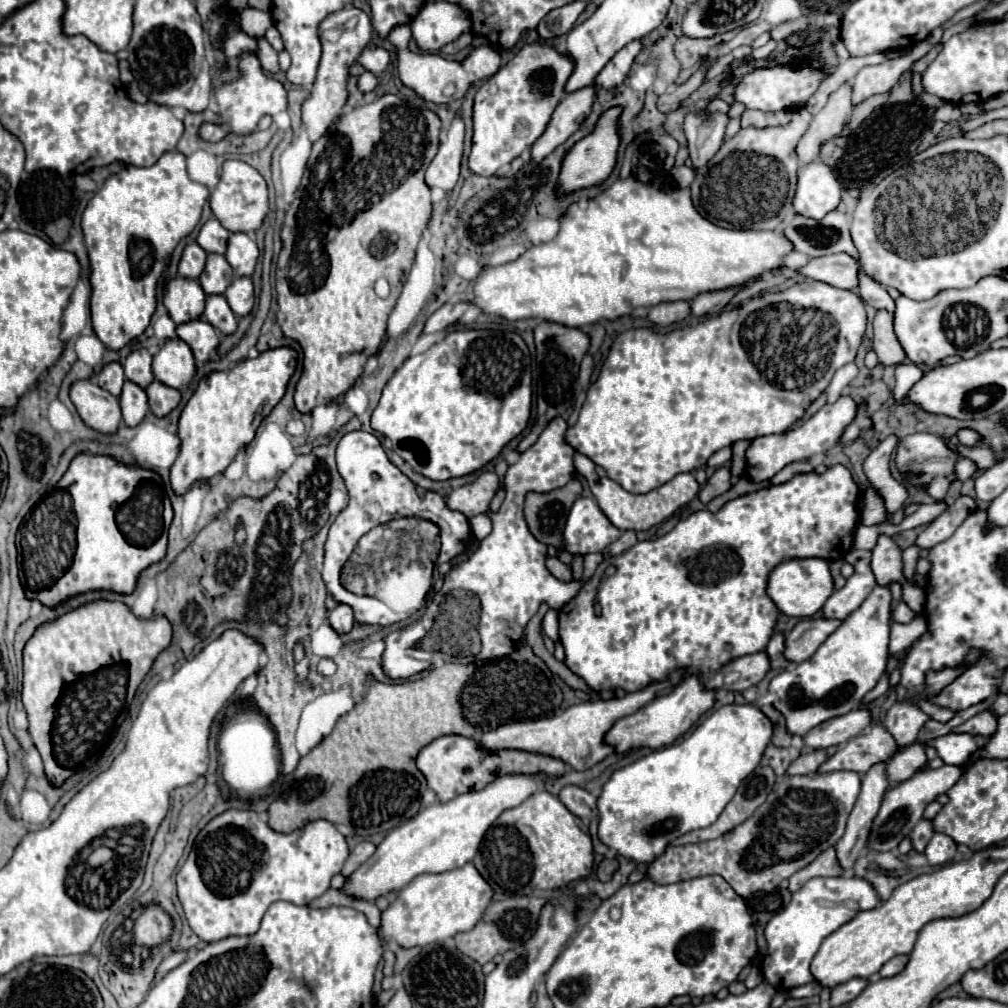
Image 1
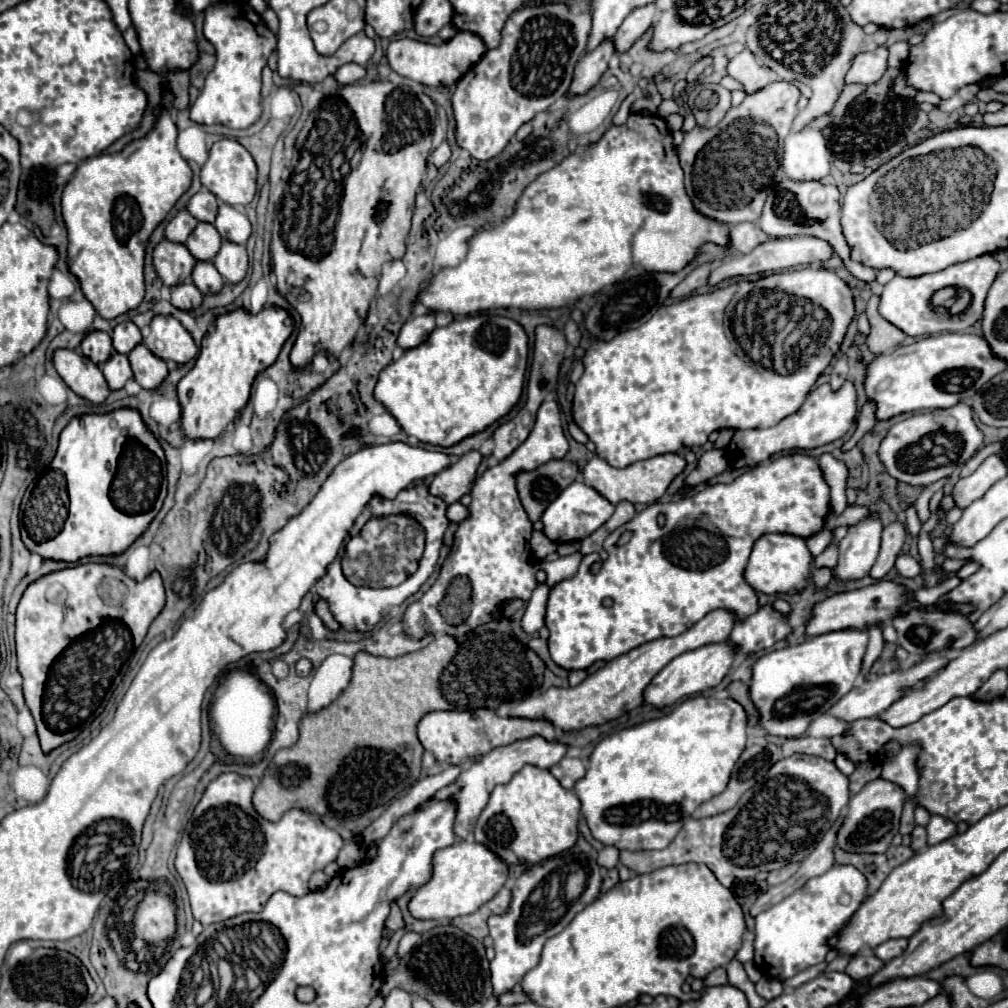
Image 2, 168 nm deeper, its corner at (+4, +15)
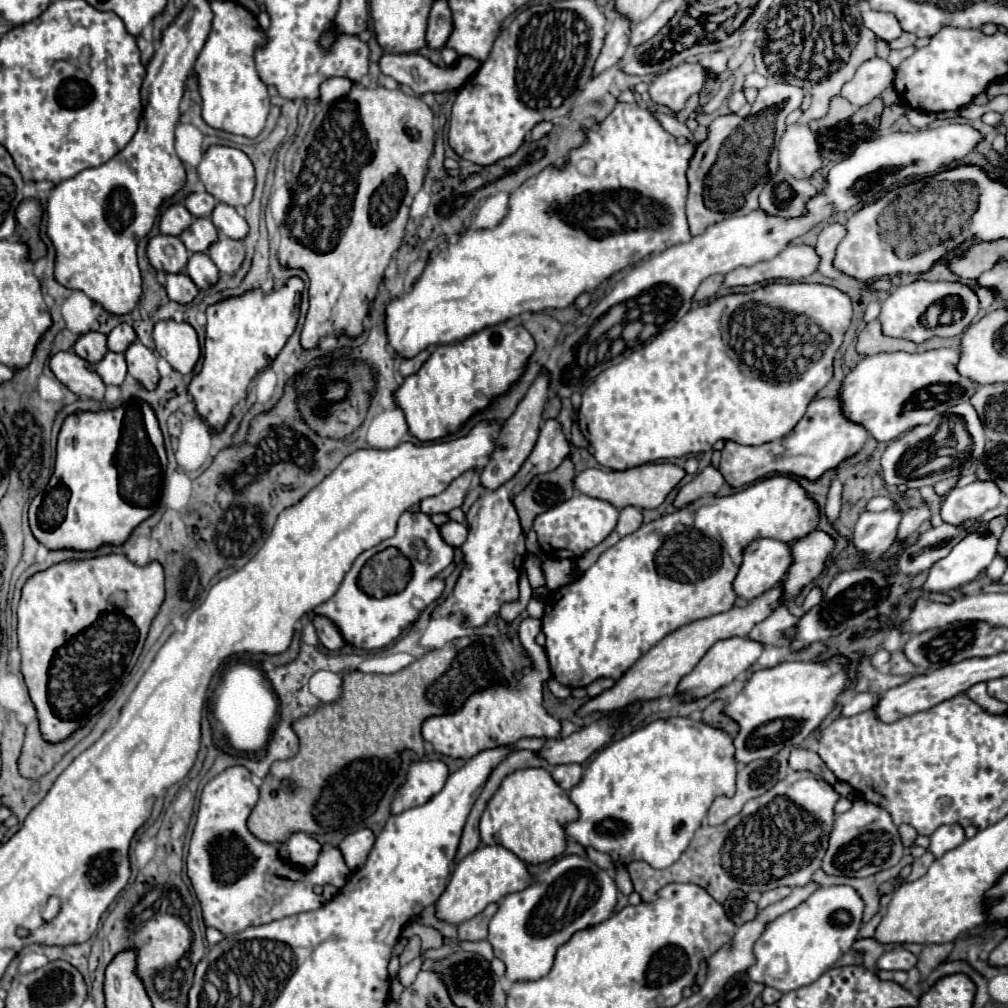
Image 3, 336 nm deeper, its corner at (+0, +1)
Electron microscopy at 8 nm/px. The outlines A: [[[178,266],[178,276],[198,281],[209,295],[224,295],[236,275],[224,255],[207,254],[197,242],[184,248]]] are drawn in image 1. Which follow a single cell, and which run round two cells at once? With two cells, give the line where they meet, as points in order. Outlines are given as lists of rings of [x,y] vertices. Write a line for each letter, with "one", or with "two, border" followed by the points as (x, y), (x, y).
A: two, border (208, 254), (206, 264), (198, 280)

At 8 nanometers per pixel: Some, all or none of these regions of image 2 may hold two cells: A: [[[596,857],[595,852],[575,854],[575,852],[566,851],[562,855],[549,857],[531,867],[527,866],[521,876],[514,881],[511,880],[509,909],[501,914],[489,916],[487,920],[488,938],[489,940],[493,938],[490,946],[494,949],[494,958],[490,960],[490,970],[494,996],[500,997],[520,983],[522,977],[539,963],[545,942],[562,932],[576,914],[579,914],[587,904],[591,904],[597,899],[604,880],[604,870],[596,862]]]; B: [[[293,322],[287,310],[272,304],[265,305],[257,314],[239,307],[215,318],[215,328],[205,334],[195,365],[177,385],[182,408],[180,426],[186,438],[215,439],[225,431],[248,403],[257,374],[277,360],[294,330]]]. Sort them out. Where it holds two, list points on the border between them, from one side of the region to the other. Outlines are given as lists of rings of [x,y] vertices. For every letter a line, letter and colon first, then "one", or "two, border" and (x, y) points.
A: one
B: one

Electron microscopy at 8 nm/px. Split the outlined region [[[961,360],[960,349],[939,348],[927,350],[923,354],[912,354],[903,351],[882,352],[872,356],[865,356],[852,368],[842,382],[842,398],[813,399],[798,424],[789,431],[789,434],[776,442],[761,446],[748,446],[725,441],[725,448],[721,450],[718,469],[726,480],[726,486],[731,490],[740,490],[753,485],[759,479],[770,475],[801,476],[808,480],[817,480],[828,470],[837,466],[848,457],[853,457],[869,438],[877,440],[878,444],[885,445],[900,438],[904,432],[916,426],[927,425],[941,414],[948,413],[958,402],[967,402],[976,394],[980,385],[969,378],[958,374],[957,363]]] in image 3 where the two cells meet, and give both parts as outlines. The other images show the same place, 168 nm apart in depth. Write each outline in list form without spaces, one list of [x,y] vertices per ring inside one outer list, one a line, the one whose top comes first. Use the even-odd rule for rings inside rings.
[[[946,347],[927,350],[923,354],[907,354],[907,352],[898,351],[865,356],[855,368],[850,370],[851,372],[842,382],[842,412],[850,421],[863,426],[878,444],[888,444],[916,426],[931,423],[939,414],[947,417],[954,405],[958,402],[970,401],[976,394],[980,385],[958,374],[959,360],[961,360],[960,349]]]
[[[842,398],[813,399],[793,430],[776,442],[748,446],[725,441],[718,469],[726,480],[727,488],[733,486],[731,490],[744,489],[774,474],[801,476],[816,481],[826,471],[836,469],[843,460],[853,457],[871,438],[863,426],[846,418],[842,410]]]

